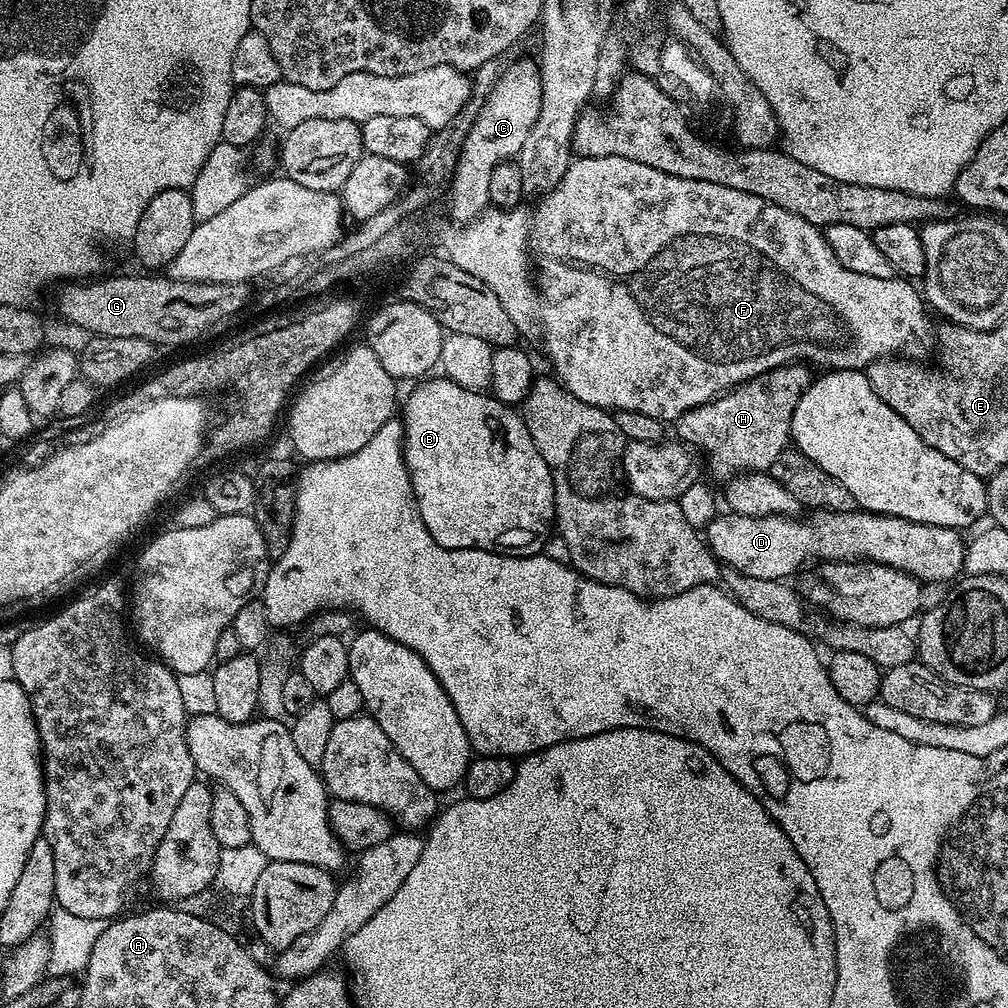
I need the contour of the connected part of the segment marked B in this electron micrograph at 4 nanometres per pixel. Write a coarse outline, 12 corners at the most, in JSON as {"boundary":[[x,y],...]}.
{"boundary":[[447,378],[403,401],[434,542],[541,551],[552,475],[515,407]]}

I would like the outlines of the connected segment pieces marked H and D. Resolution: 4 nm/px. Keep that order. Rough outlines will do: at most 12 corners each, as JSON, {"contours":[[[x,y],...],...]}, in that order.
{"contours":[[[803,362],[686,410],[675,439],[721,482],[771,469],[813,379]],[[878,512],[718,514],[721,565],[783,581],[873,560],[930,583],[964,572],[954,528]]]}

